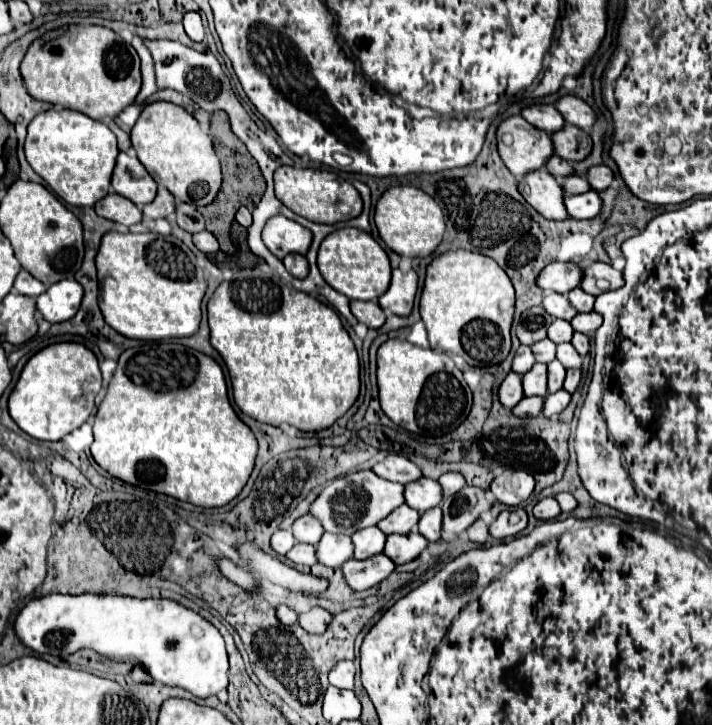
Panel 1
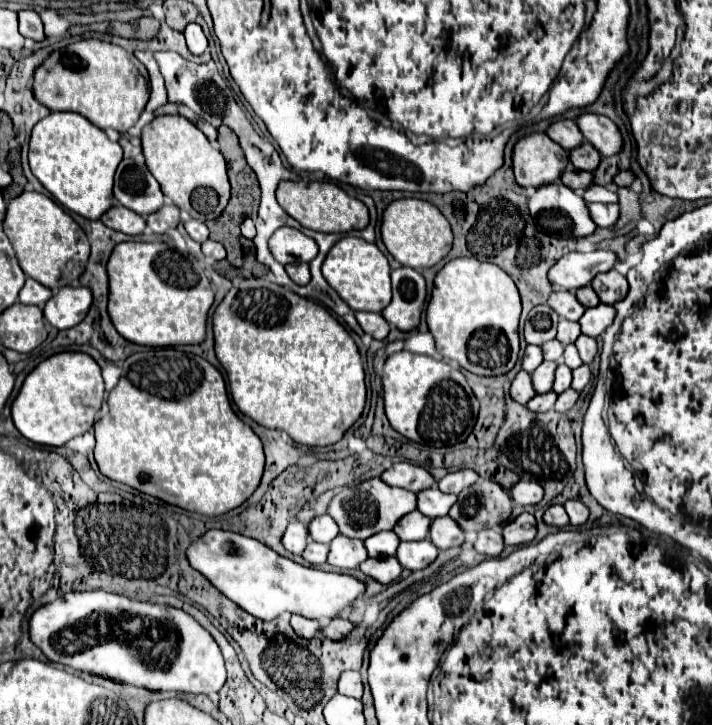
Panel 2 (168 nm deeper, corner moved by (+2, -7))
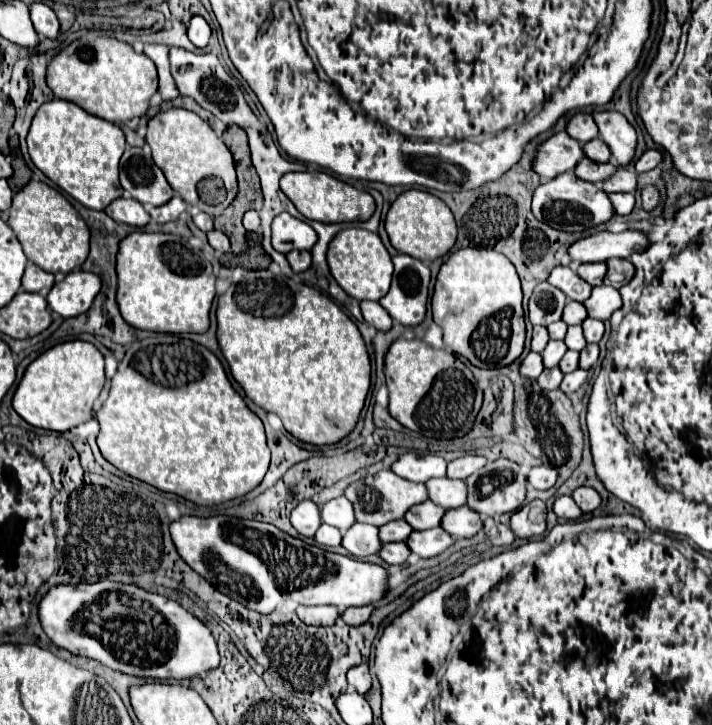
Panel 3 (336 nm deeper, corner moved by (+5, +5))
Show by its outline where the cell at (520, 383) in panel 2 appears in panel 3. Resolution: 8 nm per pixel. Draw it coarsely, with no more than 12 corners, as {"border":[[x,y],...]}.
{"border":[[530,352],[520,364],[520,376],[536,380],[542,374],[542,356]]}

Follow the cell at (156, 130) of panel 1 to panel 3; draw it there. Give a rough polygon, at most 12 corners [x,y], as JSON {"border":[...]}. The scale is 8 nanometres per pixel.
{"border":[[200,116],[148,122],[154,164],[186,204],[218,216],[238,192],[234,158]]}

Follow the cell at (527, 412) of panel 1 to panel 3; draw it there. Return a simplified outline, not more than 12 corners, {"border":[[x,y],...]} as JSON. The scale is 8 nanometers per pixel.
{"border":[[560,368],[544,370],[538,378],[542,390],[556,390],[564,374]]}

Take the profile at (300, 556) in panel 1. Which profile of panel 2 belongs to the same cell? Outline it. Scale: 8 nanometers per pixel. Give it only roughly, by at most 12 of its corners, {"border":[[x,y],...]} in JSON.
{"border":[[309,542],[303,558],[321,566],[327,562],[329,546]]}

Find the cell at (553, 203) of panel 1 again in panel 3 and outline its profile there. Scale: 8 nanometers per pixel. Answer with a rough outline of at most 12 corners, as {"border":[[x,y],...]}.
{"border":[[564,172],[540,182],[532,214],[584,232],[614,212],[606,192]]}

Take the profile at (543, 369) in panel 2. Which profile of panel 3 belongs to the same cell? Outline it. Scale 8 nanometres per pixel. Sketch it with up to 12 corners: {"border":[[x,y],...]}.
{"border":[[550,340],[542,352],[544,366],[556,368],[566,350],[562,340]]}

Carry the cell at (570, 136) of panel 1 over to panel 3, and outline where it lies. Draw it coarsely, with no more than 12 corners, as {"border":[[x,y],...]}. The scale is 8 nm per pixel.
{"border":[[600,138],[582,146],[594,162],[608,162],[610,148]]}

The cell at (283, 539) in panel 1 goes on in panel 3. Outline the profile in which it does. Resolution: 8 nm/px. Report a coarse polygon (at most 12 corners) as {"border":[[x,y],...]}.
{"border":[[300,502],[290,522],[302,536],[312,538],[322,524],[318,506]]}

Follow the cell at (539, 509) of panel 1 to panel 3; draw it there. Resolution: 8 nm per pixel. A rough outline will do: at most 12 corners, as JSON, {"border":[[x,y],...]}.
{"border":[[558,496],[552,510],[558,518],[576,520],[582,510],[570,496]]}

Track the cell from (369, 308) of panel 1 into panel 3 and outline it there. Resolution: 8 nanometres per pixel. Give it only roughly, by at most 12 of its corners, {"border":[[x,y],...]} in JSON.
{"border":[[360,302],[362,316],[376,330],[390,330],[392,318],[378,302]]}

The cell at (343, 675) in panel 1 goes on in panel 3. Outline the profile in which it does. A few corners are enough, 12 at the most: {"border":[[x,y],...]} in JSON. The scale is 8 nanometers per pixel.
{"border":[[358,664],[348,670],[348,684],[358,694],[370,690],[368,664]]}

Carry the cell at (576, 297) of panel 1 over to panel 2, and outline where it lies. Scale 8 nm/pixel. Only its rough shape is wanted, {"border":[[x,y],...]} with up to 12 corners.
{"border":[[591,286],[579,288],[579,302],[587,308],[599,304],[599,296]]}

